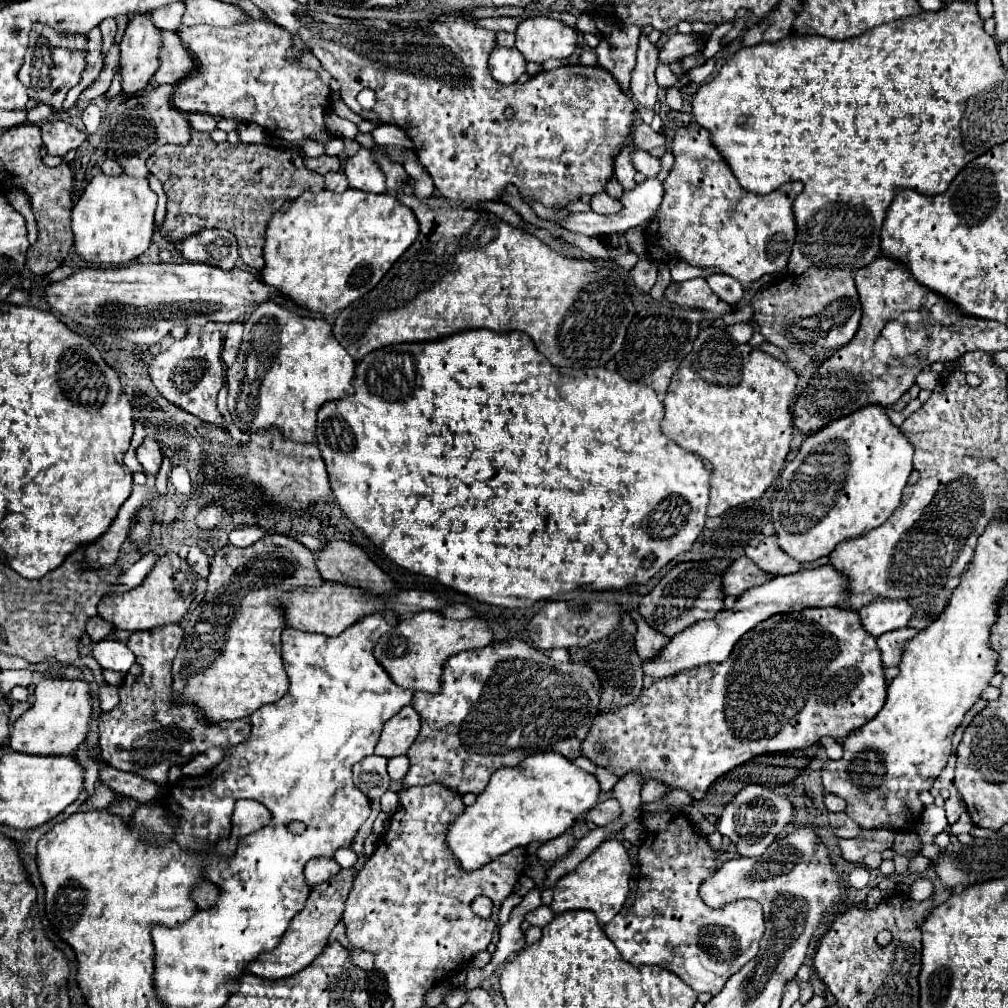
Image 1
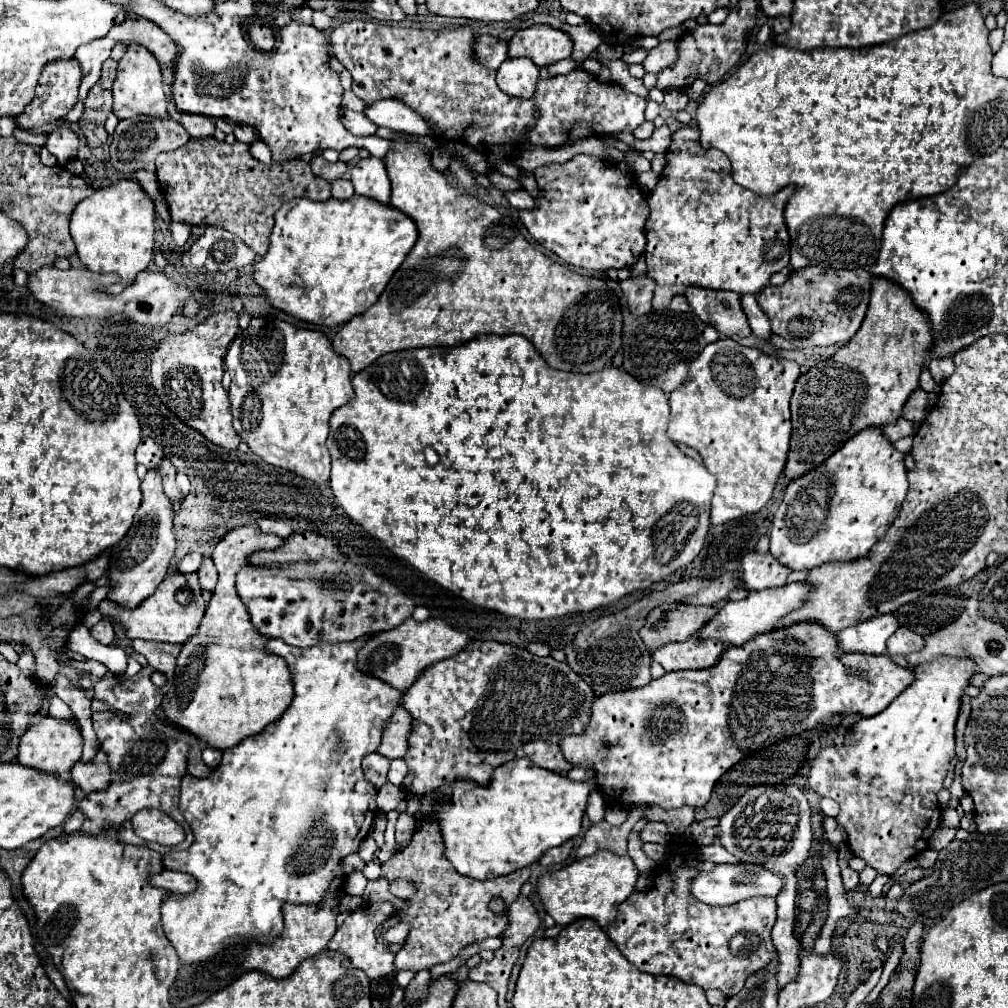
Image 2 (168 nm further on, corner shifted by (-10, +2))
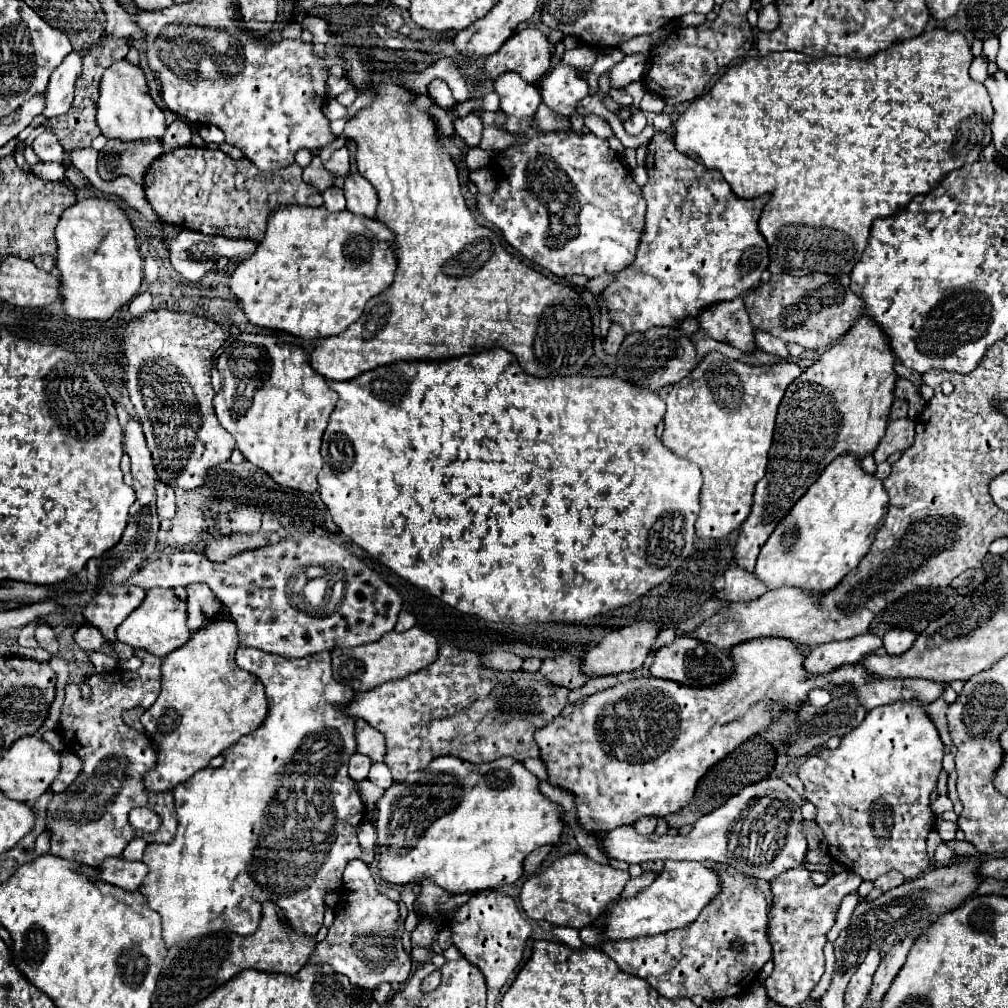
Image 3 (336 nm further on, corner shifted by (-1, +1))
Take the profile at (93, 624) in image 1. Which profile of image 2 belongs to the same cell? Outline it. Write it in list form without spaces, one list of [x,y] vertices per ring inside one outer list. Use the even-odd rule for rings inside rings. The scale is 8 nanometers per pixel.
[[[102,619],[100,623],[96,623],[96,625],[92,627],[92,637],[94,637],[98,643],[102,643],[102,645],[112,645],[112,641],[114,641],[114,629],[112,629],[110,621]]]

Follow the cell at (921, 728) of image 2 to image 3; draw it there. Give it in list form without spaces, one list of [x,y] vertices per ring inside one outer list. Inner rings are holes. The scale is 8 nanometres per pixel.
[[[903,700],[869,710],[865,720],[841,738],[839,748],[821,748],[817,754],[807,756],[797,776],[805,784],[805,798],[817,806],[815,822],[829,842],[831,858],[857,872],[863,880],[877,880],[891,870],[901,872],[905,880],[925,872],[929,868],[925,840],[935,824],[929,794],[937,788],[943,754],[945,746],[923,704]]]

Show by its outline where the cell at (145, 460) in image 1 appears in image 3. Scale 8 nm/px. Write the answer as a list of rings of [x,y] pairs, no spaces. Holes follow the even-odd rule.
[[[163,482],[157,484],[157,514],[161,518],[175,516],[175,490]]]

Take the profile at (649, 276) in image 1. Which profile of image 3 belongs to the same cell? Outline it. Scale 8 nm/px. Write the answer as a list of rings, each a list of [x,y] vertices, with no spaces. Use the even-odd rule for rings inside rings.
[[[611,324],[609,332],[607,332],[607,338],[605,338],[605,352],[607,354],[615,354],[619,350],[623,338],[625,338],[623,326],[621,324]]]

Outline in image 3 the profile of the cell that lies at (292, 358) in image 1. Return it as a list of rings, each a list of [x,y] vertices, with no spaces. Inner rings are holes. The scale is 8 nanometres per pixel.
[[[239,334],[225,342],[215,366],[221,376],[221,390],[215,396],[215,414],[219,424],[237,440],[237,450],[281,486],[315,492],[317,474],[323,468],[319,454],[321,438],[329,414],[337,404],[337,392],[333,392],[327,386],[327,380],[311,368],[305,350],[295,344],[279,342],[275,334]]]

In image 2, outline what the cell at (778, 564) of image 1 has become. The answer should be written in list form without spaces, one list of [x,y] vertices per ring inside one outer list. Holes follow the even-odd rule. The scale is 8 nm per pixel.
[[[746,553],[742,559],[742,587],[746,591],[762,591],[782,587],[786,577],[790,575],[788,567],[780,567],[780,563],[768,553]]]

